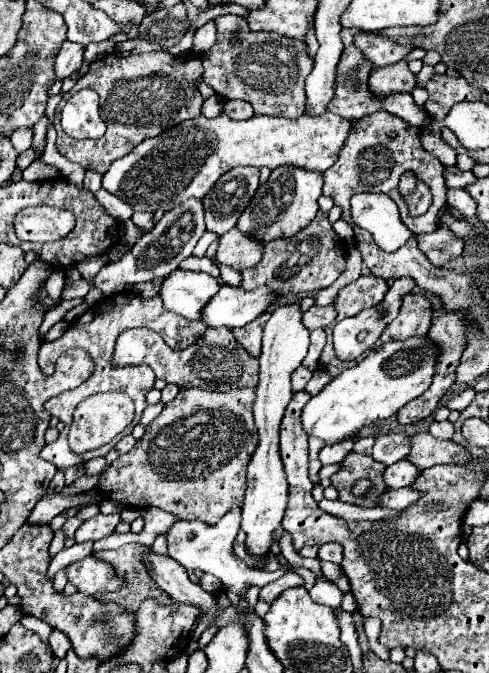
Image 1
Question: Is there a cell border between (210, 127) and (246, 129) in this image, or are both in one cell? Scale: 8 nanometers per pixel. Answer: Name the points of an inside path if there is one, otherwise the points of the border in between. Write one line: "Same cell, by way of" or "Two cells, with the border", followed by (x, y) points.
Same cell, by way of (228, 127)

